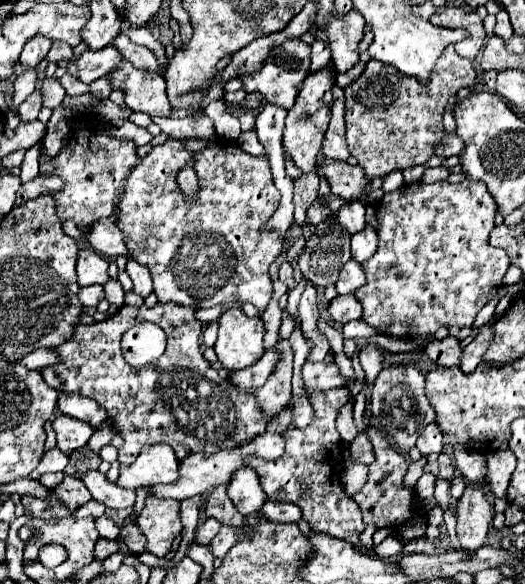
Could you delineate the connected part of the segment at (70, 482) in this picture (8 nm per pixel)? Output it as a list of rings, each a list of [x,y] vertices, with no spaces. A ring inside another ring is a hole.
[[[65,477],[53,491],[51,491],[51,497],[59,503],[65,505],[65,513],[39,513],[39,519],[45,519],[45,521],[57,521],[61,517],[69,517],[73,515],[75,509],[79,509],[81,505],[85,505],[91,495],[87,491],[87,487],[81,483],[81,479],[75,479],[75,477]]]

